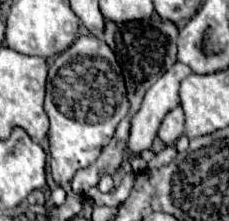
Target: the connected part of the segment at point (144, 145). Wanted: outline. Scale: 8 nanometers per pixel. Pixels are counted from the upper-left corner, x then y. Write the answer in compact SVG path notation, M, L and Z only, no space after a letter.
M176 62L148 92L142 102L142 108L132 118L130 138L128 138L128 152L130 156L140 156L142 150L152 148L152 142L158 134L158 128L164 116L180 104L178 88L180 82L192 74L192 70L180 62Z

